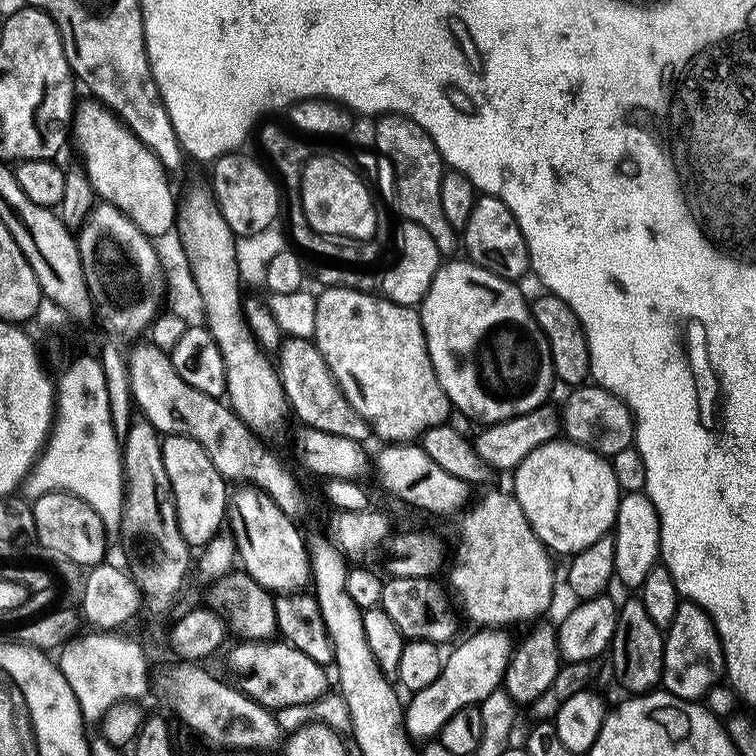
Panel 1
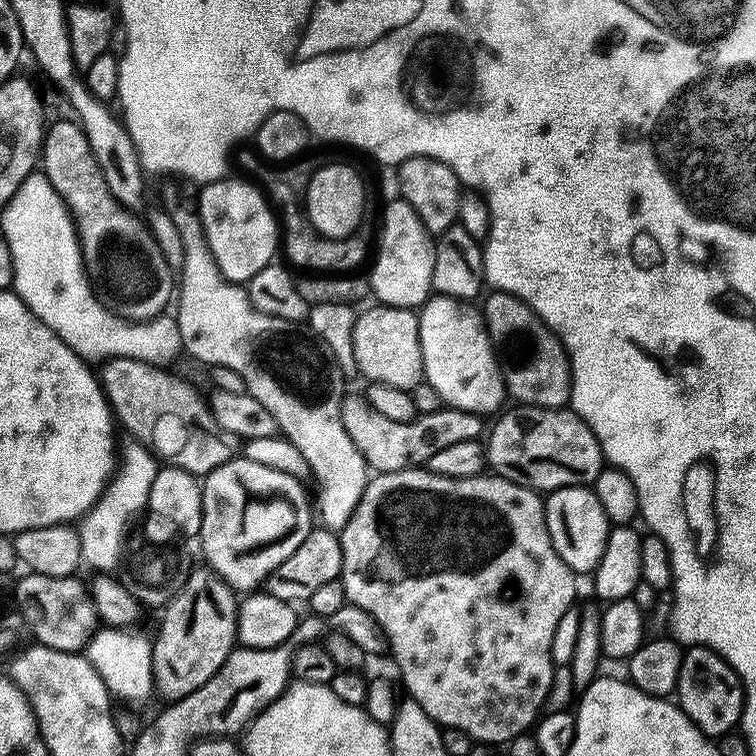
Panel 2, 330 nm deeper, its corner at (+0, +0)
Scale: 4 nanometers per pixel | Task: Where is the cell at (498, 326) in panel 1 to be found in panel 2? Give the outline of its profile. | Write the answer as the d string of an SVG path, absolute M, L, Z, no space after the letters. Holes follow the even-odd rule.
M436 294L419 309L424 378L438 390L445 405L477 414L499 413L500 403L506 400L504 379L484 329L484 317L472 307L471 303Z

